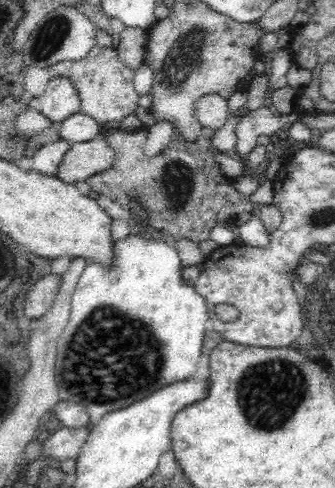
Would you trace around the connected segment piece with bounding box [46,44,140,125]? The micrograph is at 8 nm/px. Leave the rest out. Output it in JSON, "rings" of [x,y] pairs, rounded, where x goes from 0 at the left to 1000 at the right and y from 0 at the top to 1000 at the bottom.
{"rings":[[[281,90],[269,107],[236,123],[197,123],[167,133],[137,137],[143,154],[158,158],[200,158],[236,193],[239,227],[275,240],[287,252],[346,254],[394,236],[418,217],[418,195],[406,191],[400,174],[403,143],[364,129],[349,100]]]}

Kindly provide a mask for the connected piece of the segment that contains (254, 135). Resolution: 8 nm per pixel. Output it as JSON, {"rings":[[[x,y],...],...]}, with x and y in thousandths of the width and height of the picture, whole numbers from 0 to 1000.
{"rings":[[[800,213],[722,236],[701,266],[707,316],[734,324],[743,311],[752,311],[770,295],[764,287],[773,279],[809,281],[842,262],[866,262],[884,250],[907,250],[907,246],[899,246],[901,240],[884,238],[884,234],[815,238],[806,223],[800,223]]]}

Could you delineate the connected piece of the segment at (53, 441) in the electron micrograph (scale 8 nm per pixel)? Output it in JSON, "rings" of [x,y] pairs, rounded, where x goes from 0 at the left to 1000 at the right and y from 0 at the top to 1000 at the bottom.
{"rings":[[[266,869],[239,877],[158,875],[155,889],[128,906],[122,930],[179,945],[197,939],[227,941],[269,883]]]}

